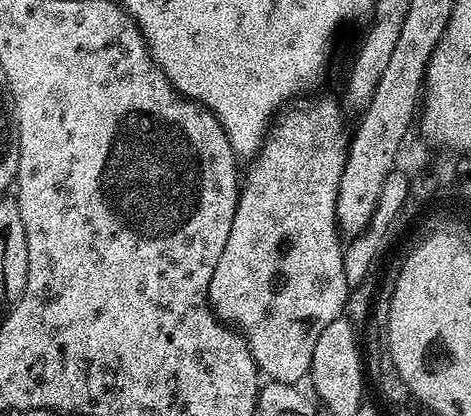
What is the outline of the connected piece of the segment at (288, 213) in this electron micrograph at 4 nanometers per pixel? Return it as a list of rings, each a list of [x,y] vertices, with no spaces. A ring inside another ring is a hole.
[[[322,96],[319,100],[306,100],[307,98],[295,98],[285,105],[273,117],[272,123],[266,129],[266,139],[262,141],[262,147],[258,149],[257,156],[249,161],[250,169],[245,169],[244,179],[240,184],[238,193],[238,205],[236,206],[236,218],[232,218],[232,230],[228,233],[228,242],[224,246],[224,254],[220,254],[220,262],[212,270],[212,282],[208,286],[208,298],[210,308],[215,316],[224,324],[239,329],[245,336],[248,346],[252,350],[252,358],[258,364],[259,373],[263,377],[284,382],[285,384],[298,384],[305,381],[310,374],[312,366],[312,350],[320,334],[324,334],[324,326],[329,326],[333,320],[339,319],[346,308],[346,295],[352,292],[351,285],[344,278],[344,240],[338,231],[338,219],[336,218],[336,194],[340,190],[340,174],[344,174],[346,162],[346,150],[348,147],[348,128],[346,132],[346,120],[343,109],[334,100]]]

